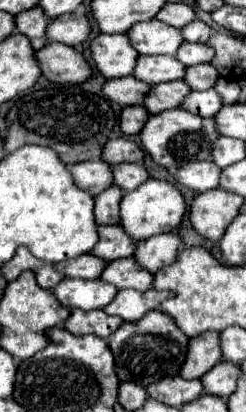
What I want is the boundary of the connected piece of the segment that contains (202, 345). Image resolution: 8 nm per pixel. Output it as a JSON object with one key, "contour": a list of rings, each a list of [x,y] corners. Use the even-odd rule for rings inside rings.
{"contour":[[[208,331],[198,337],[192,337],[186,363],[180,369],[180,377],[198,379],[206,371],[210,371],[222,359],[222,349],[218,347],[218,343],[220,331]]]}

